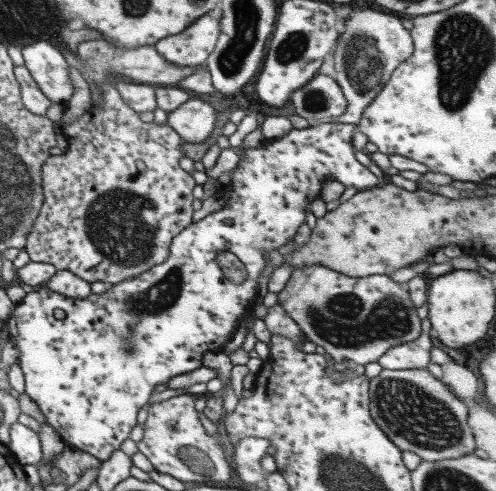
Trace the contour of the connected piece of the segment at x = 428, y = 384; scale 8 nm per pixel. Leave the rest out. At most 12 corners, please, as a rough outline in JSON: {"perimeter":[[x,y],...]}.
{"perimeter":[[381,369],[368,411],[400,451],[474,452],[466,404],[425,369]]}

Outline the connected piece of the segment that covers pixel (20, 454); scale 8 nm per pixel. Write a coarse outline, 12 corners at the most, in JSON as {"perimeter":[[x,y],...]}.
{"perimeter":[[13,423],[4,440],[14,465],[37,465],[37,433]]}

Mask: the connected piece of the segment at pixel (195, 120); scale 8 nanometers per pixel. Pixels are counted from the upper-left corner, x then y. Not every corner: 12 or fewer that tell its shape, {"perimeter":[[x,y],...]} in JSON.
{"perimeter":[[189,98],[166,113],[169,125],[188,144],[213,130],[215,110]]}

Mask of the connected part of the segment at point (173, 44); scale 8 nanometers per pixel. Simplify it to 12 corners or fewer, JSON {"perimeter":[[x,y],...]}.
{"perimeter":[[219,14],[157,40],[167,63],[203,64],[219,36]]}

